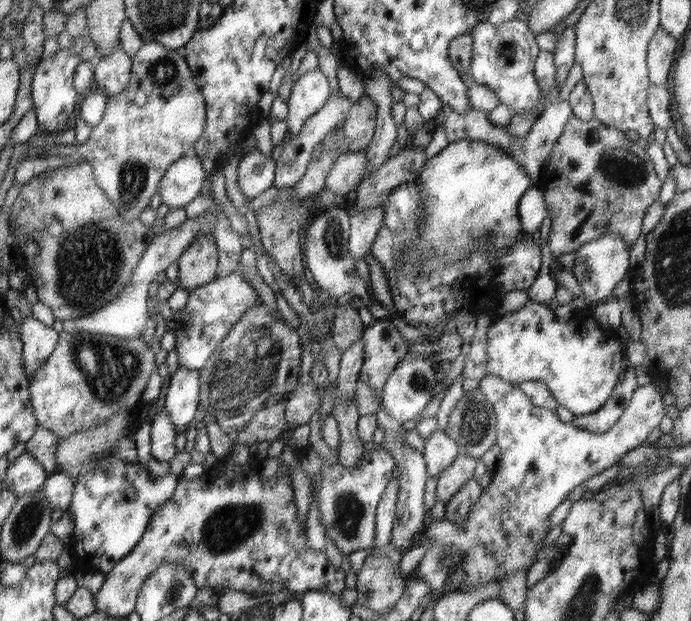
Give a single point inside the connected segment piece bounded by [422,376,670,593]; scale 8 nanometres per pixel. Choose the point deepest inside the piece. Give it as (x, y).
(542, 460)

